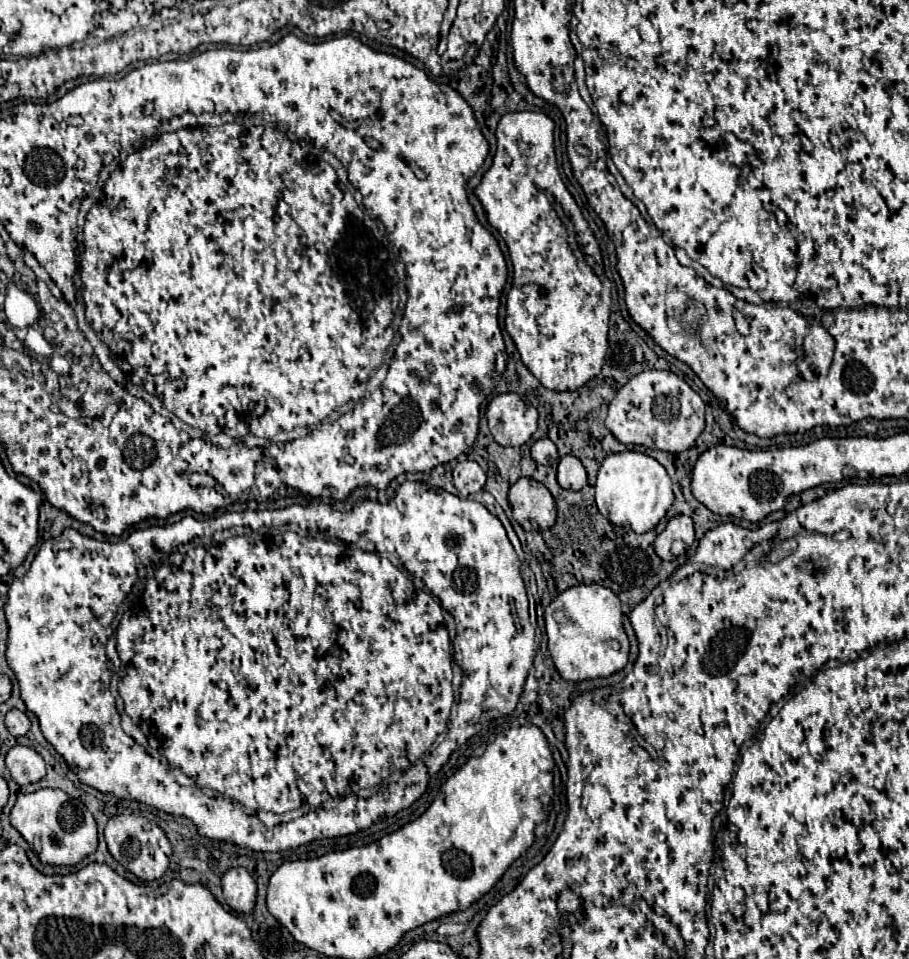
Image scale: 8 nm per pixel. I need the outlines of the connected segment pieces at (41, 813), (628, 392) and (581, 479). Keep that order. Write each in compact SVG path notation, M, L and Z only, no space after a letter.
M45 787L19 795L11 811L11 825L25 837L37 857L49 865L75 865L97 849L97 823L91 811L61 789Z
M643 371L623 385L609 403L607 429L625 445L645 445L669 453L689 449L705 427L703 399L671 371Z
M565 455L559 461L559 469L557 469L557 481L563 489L569 491L579 491L585 483L587 483L587 471L583 467L583 463L573 457L573 455Z

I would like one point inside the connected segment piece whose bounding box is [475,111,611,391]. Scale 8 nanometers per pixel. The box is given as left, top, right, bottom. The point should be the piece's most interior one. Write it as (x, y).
(558, 308)

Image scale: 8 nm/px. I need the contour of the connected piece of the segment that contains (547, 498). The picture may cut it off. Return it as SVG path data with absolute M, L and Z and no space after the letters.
M521 477L509 489L509 503L513 509L515 521L525 531L549 529L555 523L555 501L549 489L529 477Z

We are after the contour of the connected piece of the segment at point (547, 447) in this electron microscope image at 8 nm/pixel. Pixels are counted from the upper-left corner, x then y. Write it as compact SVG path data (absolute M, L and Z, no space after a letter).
M539 439L539 441L535 441L533 447L531 447L531 457L537 463L541 463L541 465L551 465L553 461L559 459L557 447L555 447L555 443L551 439Z

